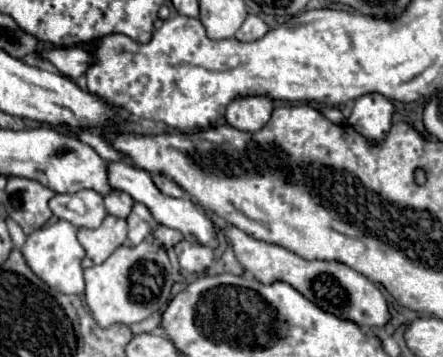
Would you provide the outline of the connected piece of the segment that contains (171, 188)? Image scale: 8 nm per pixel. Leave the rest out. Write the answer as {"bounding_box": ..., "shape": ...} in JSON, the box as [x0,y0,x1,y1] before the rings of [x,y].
{"bounding_box":[151,174,185,198],"shape":[[[153,174],[151,178],[153,178],[155,186],[157,186],[163,194],[175,196],[175,198],[183,198],[183,196],[185,196],[185,190],[181,190],[181,186],[177,186],[177,182],[173,182],[171,178],[165,178],[165,176],[161,176],[161,174]]]}

